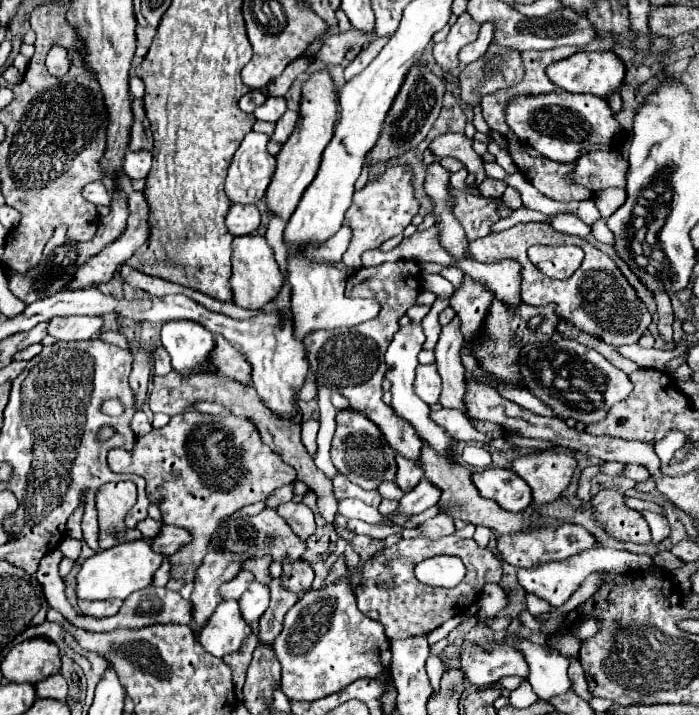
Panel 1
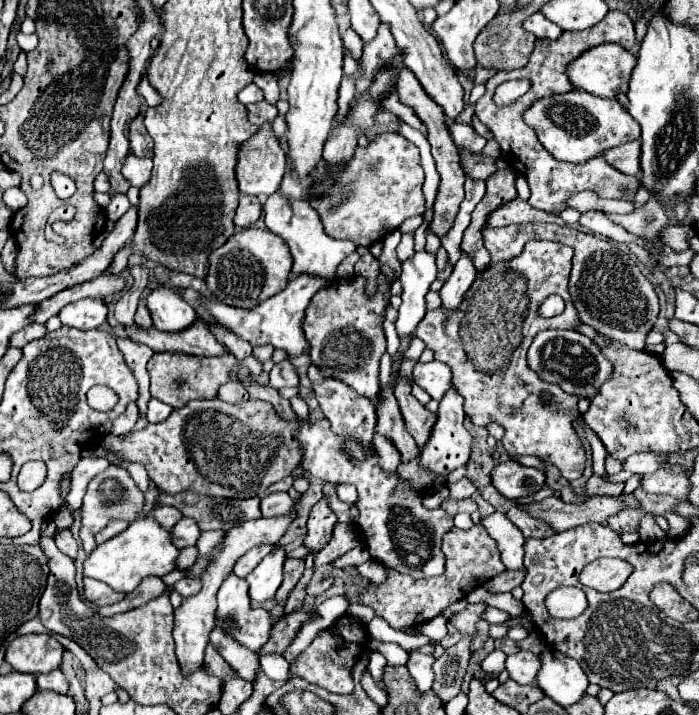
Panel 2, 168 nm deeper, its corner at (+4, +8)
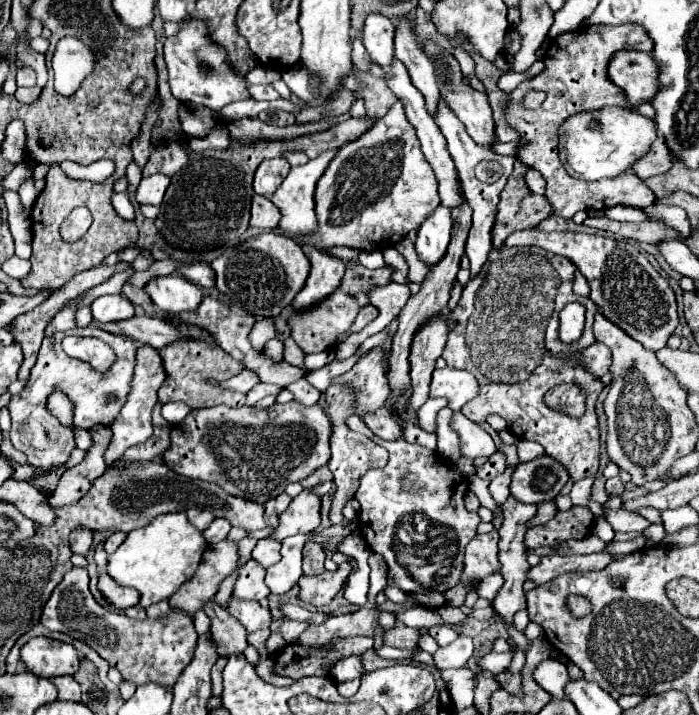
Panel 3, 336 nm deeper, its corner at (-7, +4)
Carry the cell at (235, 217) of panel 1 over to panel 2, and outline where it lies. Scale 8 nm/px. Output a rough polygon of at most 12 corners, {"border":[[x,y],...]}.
{"border":[[240,196],[234,216],[238,228],[260,218],[262,204],[256,196]]}

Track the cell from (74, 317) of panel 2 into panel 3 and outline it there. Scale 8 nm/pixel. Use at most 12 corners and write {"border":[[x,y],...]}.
{"border":[[99,296],[91,304],[99,322],[135,316],[123,296]]}

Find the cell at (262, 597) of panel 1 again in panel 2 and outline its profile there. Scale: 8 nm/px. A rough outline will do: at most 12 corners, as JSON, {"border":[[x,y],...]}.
{"border":[[284,548],[248,574],[250,600],[272,600],[282,584]]}

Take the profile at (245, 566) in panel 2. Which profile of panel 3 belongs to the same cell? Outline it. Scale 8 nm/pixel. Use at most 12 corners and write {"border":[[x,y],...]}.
{"border":[[263,538],[253,548],[253,558],[269,568],[279,562],[281,544]]}

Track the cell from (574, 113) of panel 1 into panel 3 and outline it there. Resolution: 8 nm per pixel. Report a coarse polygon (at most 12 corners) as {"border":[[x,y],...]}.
{"border":[[617,106],[560,127],[569,175],[631,172],[657,138]]}

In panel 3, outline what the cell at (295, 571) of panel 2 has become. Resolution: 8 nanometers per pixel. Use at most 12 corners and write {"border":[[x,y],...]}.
{"border":[[309,540],[303,546],[303,574],[325,570],[323,546]]}

